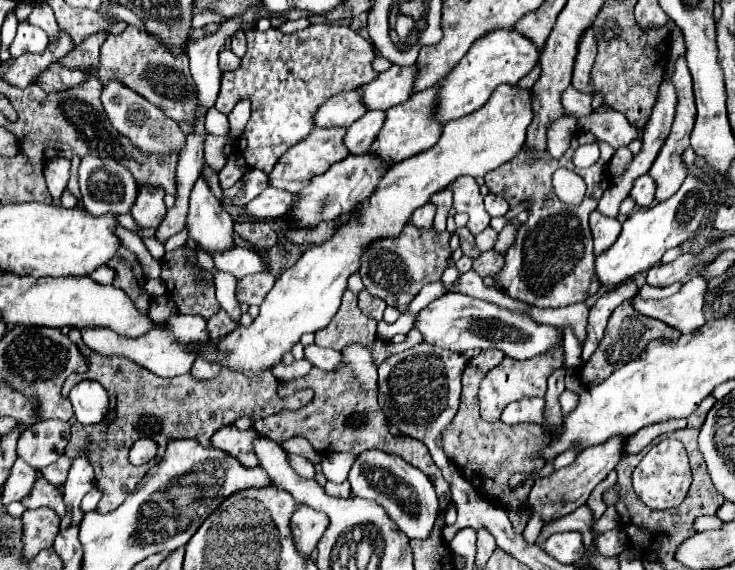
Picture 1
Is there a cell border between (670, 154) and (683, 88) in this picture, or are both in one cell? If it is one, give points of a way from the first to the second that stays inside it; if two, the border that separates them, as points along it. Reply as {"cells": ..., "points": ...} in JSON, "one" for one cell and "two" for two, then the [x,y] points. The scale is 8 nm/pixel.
{"cells":"one","points":[[674,139]]}

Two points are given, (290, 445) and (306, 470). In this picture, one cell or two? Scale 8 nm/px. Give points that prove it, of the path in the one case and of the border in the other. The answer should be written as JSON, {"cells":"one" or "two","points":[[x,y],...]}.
{"cells":"two","points":[[287,454],[307,458],[307,460],[310,460],[316,466]]}

